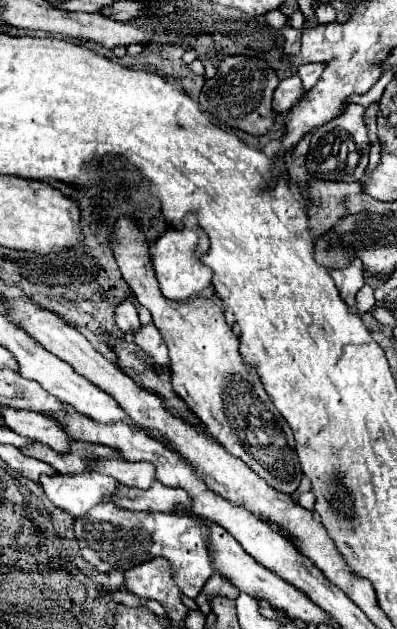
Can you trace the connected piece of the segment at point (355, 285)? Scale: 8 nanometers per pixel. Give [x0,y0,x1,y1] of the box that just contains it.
[331,261,365,307]

